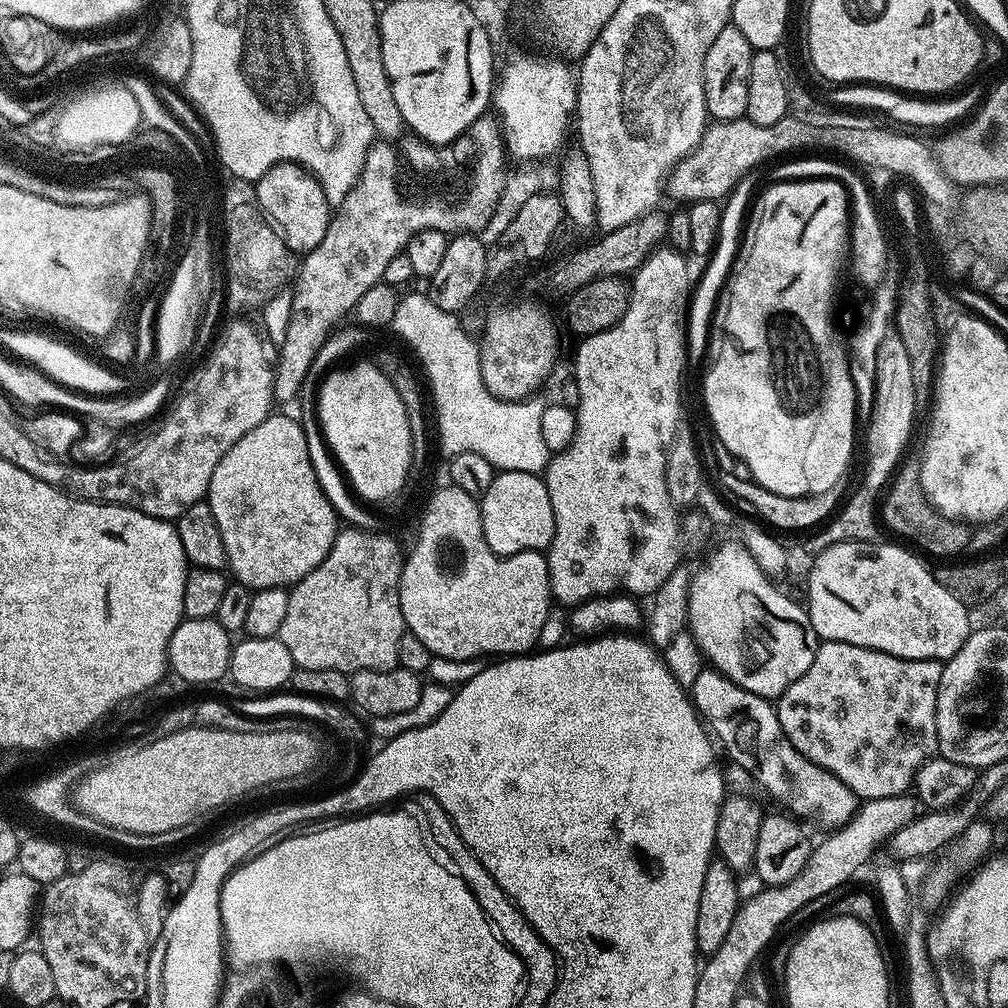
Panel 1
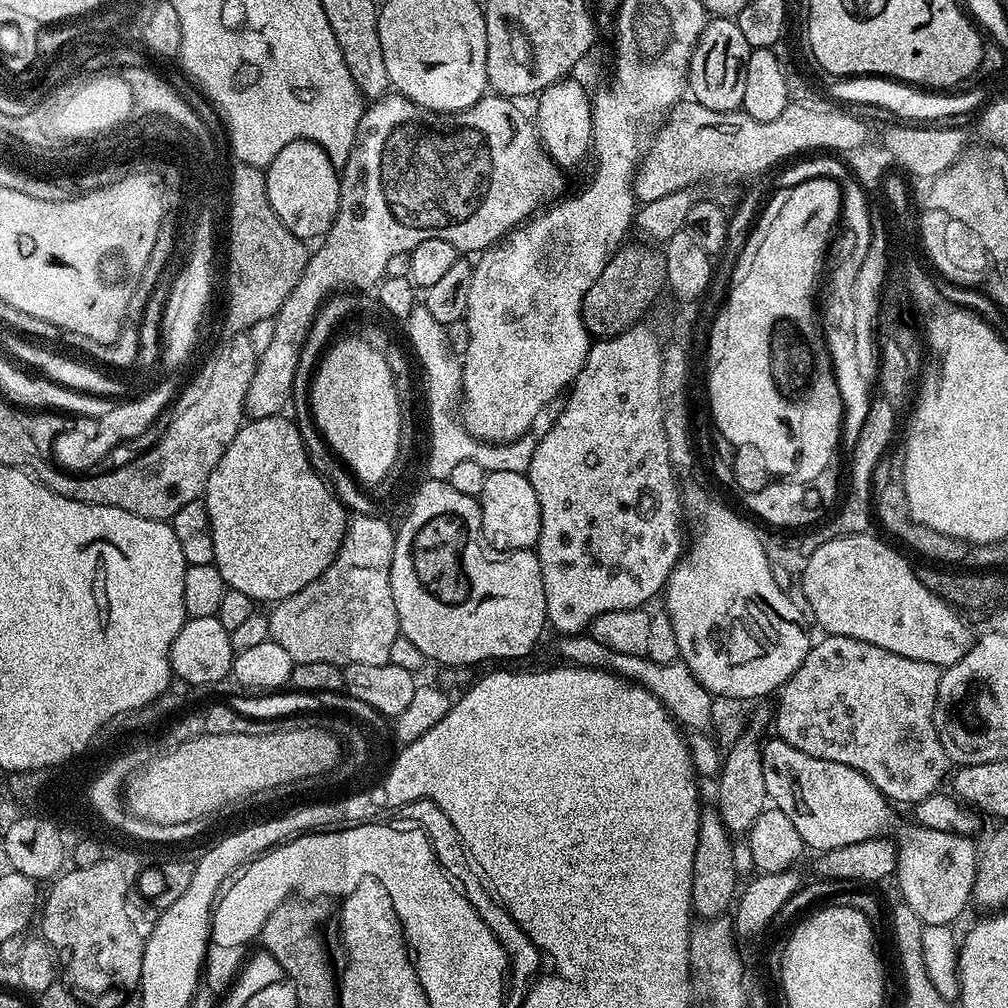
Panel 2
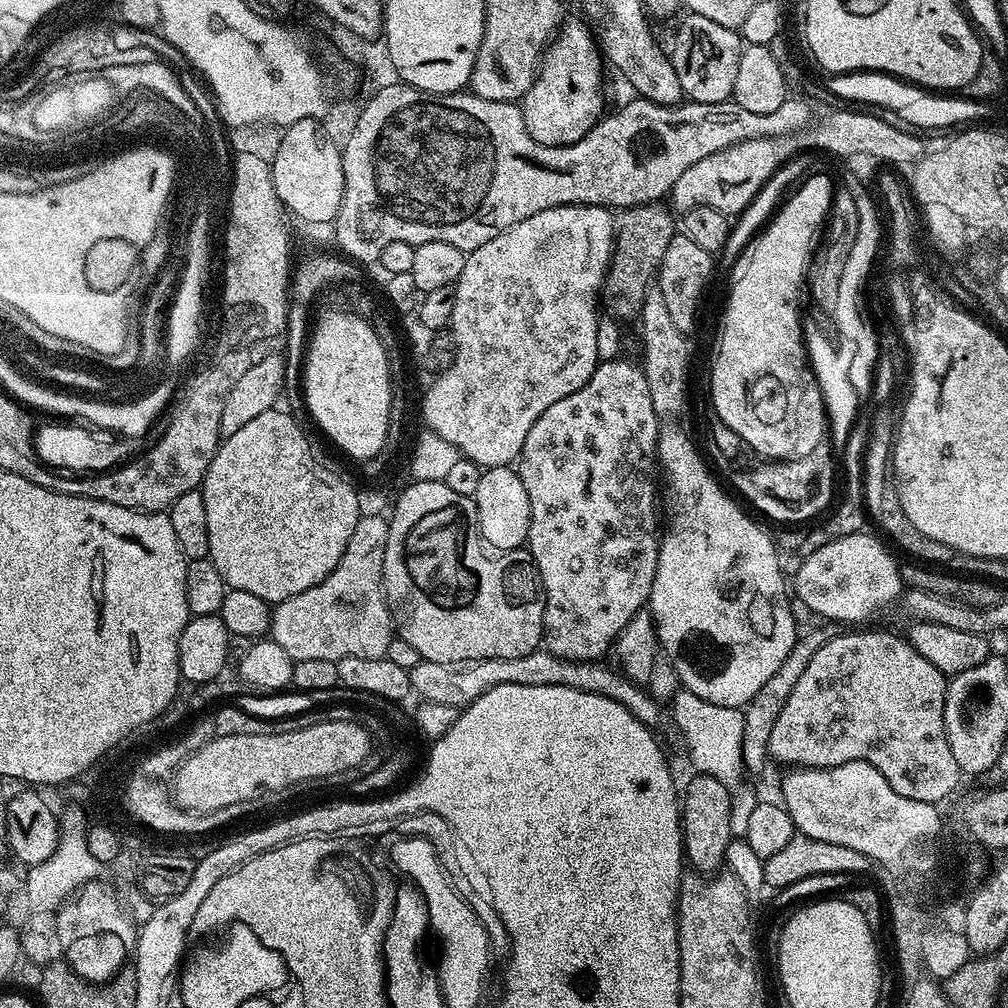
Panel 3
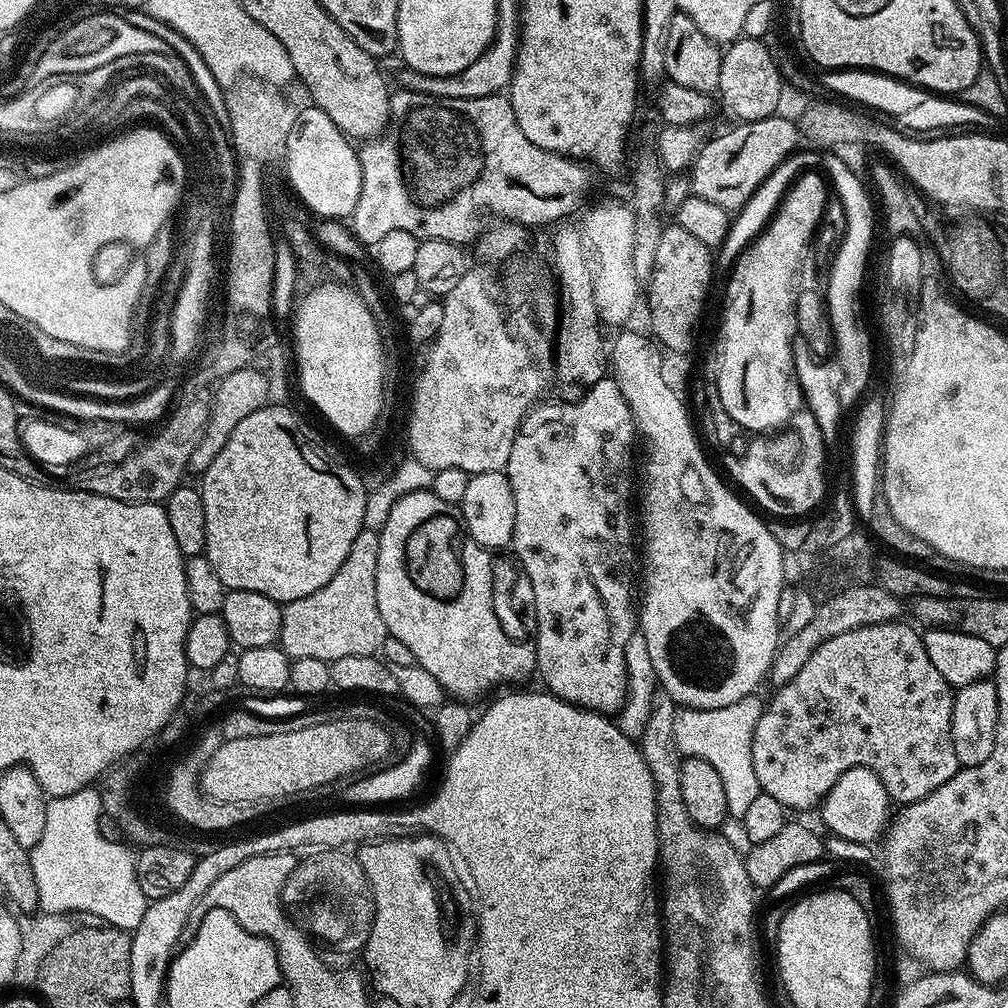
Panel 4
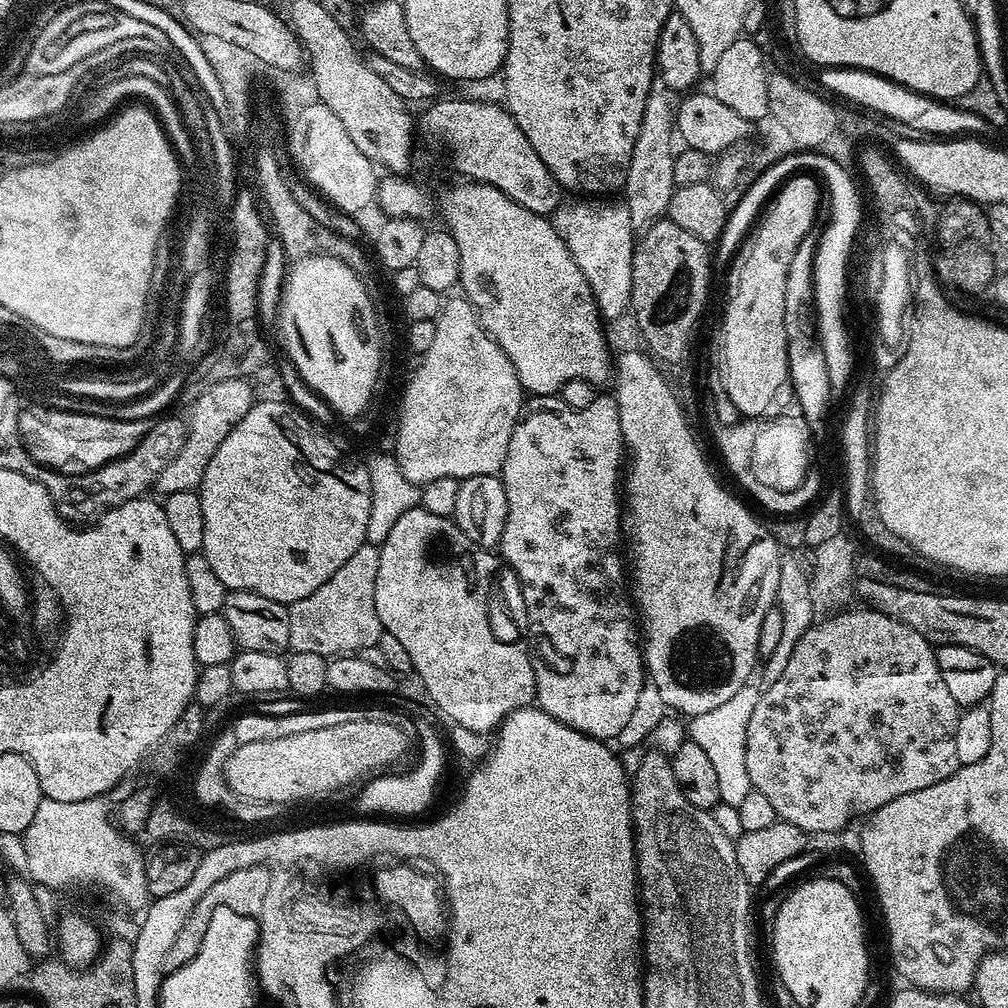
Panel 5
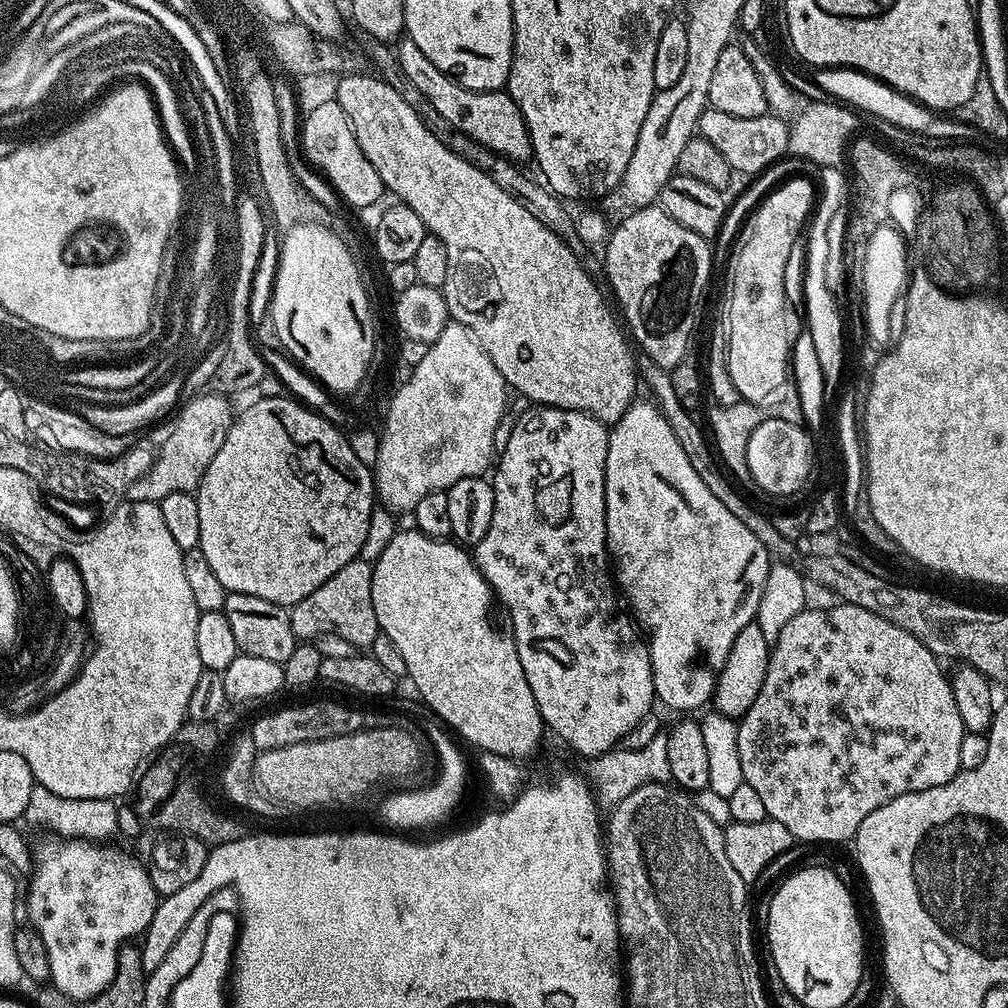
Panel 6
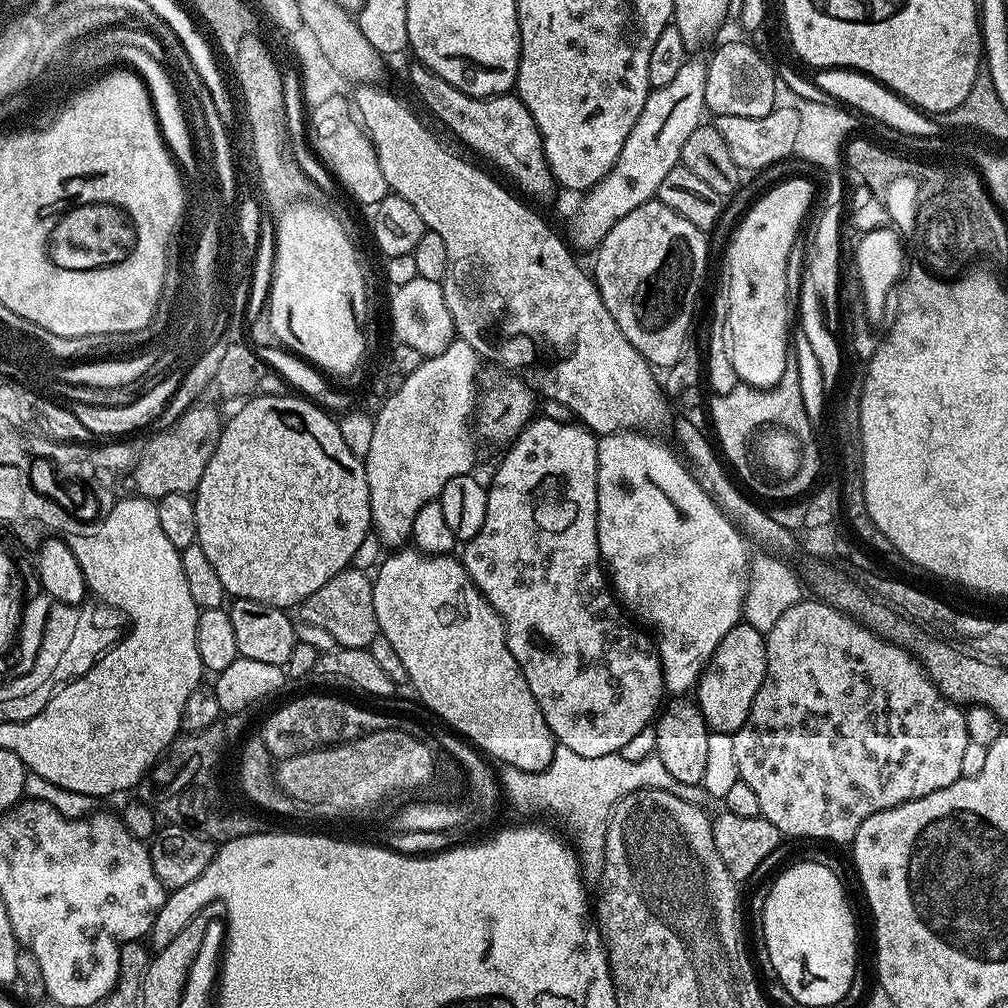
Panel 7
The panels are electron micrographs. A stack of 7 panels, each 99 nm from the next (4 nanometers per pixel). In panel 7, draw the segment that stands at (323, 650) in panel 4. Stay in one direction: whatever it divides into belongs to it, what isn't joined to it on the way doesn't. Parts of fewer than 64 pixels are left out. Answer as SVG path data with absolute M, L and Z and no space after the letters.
M345 570L330 578L326 586L314 590L314 594L304 600L302 611L304 622L326 630L341 648L367 648L369 642L378 635L372 580L362 572Z

